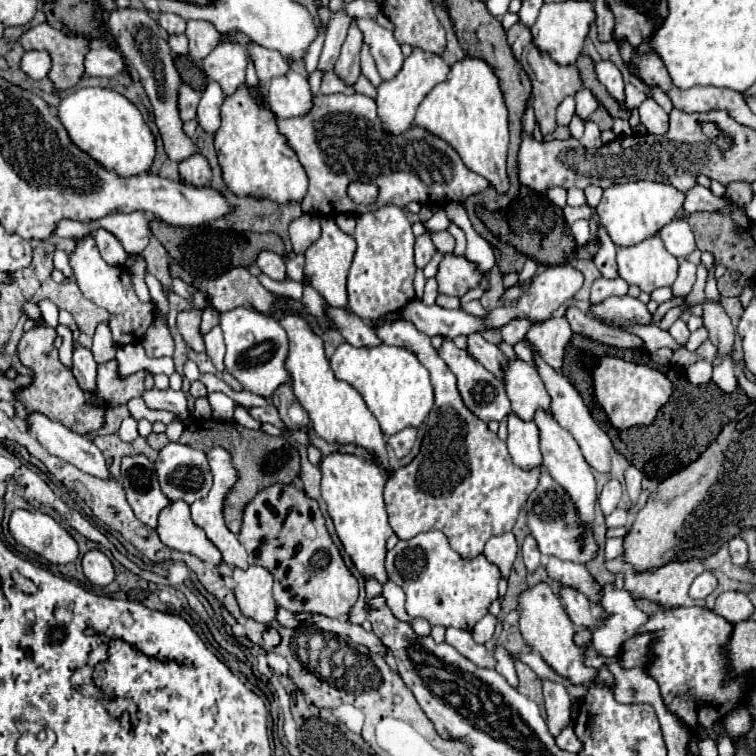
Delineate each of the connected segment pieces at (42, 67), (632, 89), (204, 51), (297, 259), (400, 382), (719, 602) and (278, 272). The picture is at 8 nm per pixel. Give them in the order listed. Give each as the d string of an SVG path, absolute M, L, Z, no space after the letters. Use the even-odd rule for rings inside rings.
M26 52L20 60L20 70L32 80L46 78L46 74L50 72L48 52Z
M628 82L628 84L626 84L626 102L624 102L624 104L626 104L626 108L628 108L628 110L638 108L646 98L648 98L648 96L646 96L642 90L638 90L632 82Z
M190 20L186 24L186 36L190 40L190 56L194 60L206 58L214 46L222 42L222 34L206 20Z
M296 254L288 260L288 276L292 280L300 280L304 282L304 274L302 274L302 262L304 262L304 254Z
M344 342L336 348L330 364L336 378L352 384L362 394L368 410L378 418L384 436L392 436L406 426L420 426L434 406L434 390L428 370L406 348L396 348L388 344L356 348Z
M738 590L722 592L714 604L714 614L726 618L732 624L750 618L752 612L754 612L752 602L748 600L748 596L744 592L738 592Z
M268 250L260 252L256 264L258 264L258 268L260 268L266 276L270 276L272 280L284 280L284 278L286 278L286 264L284 264L284 260L282 260L278 254L274 254L274 252L268 252Z

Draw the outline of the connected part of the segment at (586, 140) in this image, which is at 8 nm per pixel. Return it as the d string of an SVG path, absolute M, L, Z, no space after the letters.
M586 122L586 130L584 136L580 138L580 142L584 144L584 148L600 148L600 128L594 122Z

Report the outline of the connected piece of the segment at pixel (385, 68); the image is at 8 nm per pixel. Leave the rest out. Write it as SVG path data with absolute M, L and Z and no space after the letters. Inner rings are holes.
M354 18L354 20L364 34L364 42L370 44L370 52L372 52L372 58L376 60L382 80L394 78L396 72L400 72L400 68L402 68L404 54L400 50L400 44L396 42L392 30L378 26L370 18Z

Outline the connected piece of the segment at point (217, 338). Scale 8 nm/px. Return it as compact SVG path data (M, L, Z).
M214 326L210 332L204 334L204 344L206 344L206 354L210 356L212 364L218 368L218 370L224 370L224 338L222 338L222 332L218 326Z

